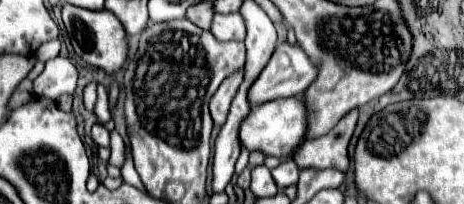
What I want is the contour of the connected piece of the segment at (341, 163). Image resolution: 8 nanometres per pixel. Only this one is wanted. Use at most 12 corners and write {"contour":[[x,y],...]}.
{"contour":[[358,109],[294,155],[298,167],[350,165],[348,143]]}

